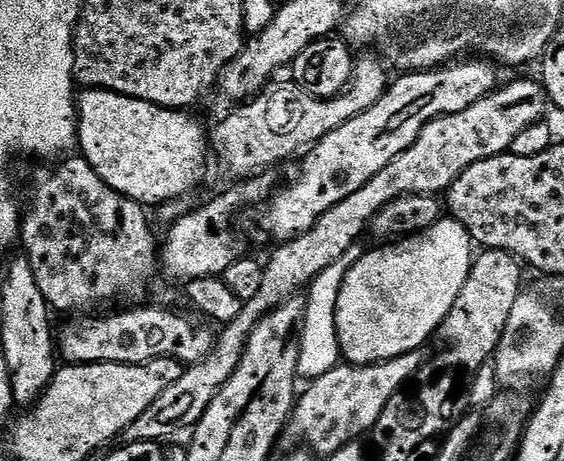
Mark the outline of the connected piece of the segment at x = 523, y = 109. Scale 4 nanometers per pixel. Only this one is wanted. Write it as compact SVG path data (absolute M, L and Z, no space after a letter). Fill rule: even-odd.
M537 80L510 81L506 86L504 85L495 88L494 92L486 94L476 103L472 103L472 107L468 107L464 111L453 113L447 117L438 117L434 121L428 122L420 131L416 143L412 143L412 147L408 147L408 151L396 155L396 159L392 159L392 163L388 163L388 167L384 167L384 171L380 171L380 175L368 179L368 183L364 183L364 187L360 187L360 191L355 191L352 195L348 195L348 199L336 203L336 207L332 207L332 211L324 211L324 215L320 215L320 219L316 219L314 226L306 233L302 233L290 241L281 242L277 246L278 250L271 255L270 262L268 260L265 262L264 284L260 286L260 292L252 295L252 299L243 301L242 310L240 315L236 315L236 319L227 321L221 326L222 333L220 329L216 337L216 344L210 350L209 355L203 361L191 364L189 368L183 371L180 379L176 379L176 383L172 383L172 387L168 387L168 391L164 391L164 395L160 395L160 399L156 399L156 403L152 403L152 407L148 407L148 411L144 411L144 415L140 415L140 419L136 419L136 423L127 427L124 434L125 440L127 442L157 441L162 443L165 442L165 437L180 432L185 425L187 427L197 425L198 420L204 415L204 411L208 411L208 403L212 403L212 399L216 399L220 387L224 387L224 383L228 383L228 379L232 379L232 375L240 367L240 361L244 359L246 344L254 328L276 306L283 305L289 297L299 296L318 276L318 273L324 271L324 267L332 267L332 263L336 263L336 259L340 259L349 248L359 244L363 240L361 238L362 232L364 234L367 232L370 222L385 205L401 197L406 197L410 193L445 194L450 185L456 183L456 179L460 179L460 175L464 175L464 171L468 171L468 167L472 167L472 163L480 163L480 159L488 159L509 151L516 135L520 135L520 131L539 124L545 118L542 116L545 115L546 109L548 110L548 98L546 90Z

